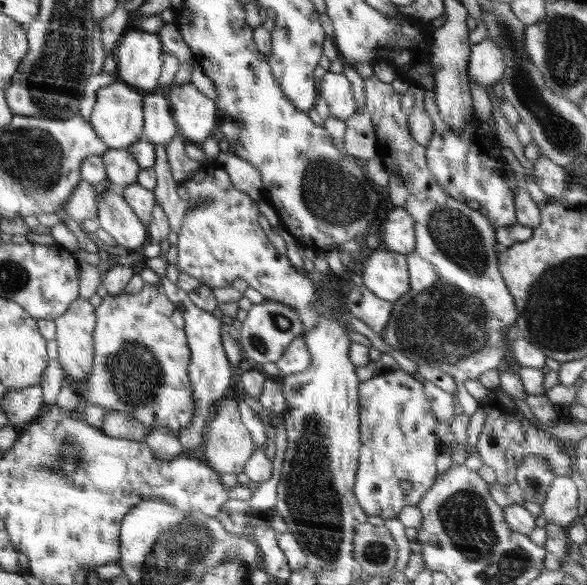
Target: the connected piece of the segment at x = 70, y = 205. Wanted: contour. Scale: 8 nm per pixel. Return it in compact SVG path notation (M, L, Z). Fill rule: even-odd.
M108 178L98 184L90 184L85 180L81 180L64 205L68 216L79 224L82 224L88 218L96 219L98 196L102 196L102 192L106 192L105 190L112 186Z

